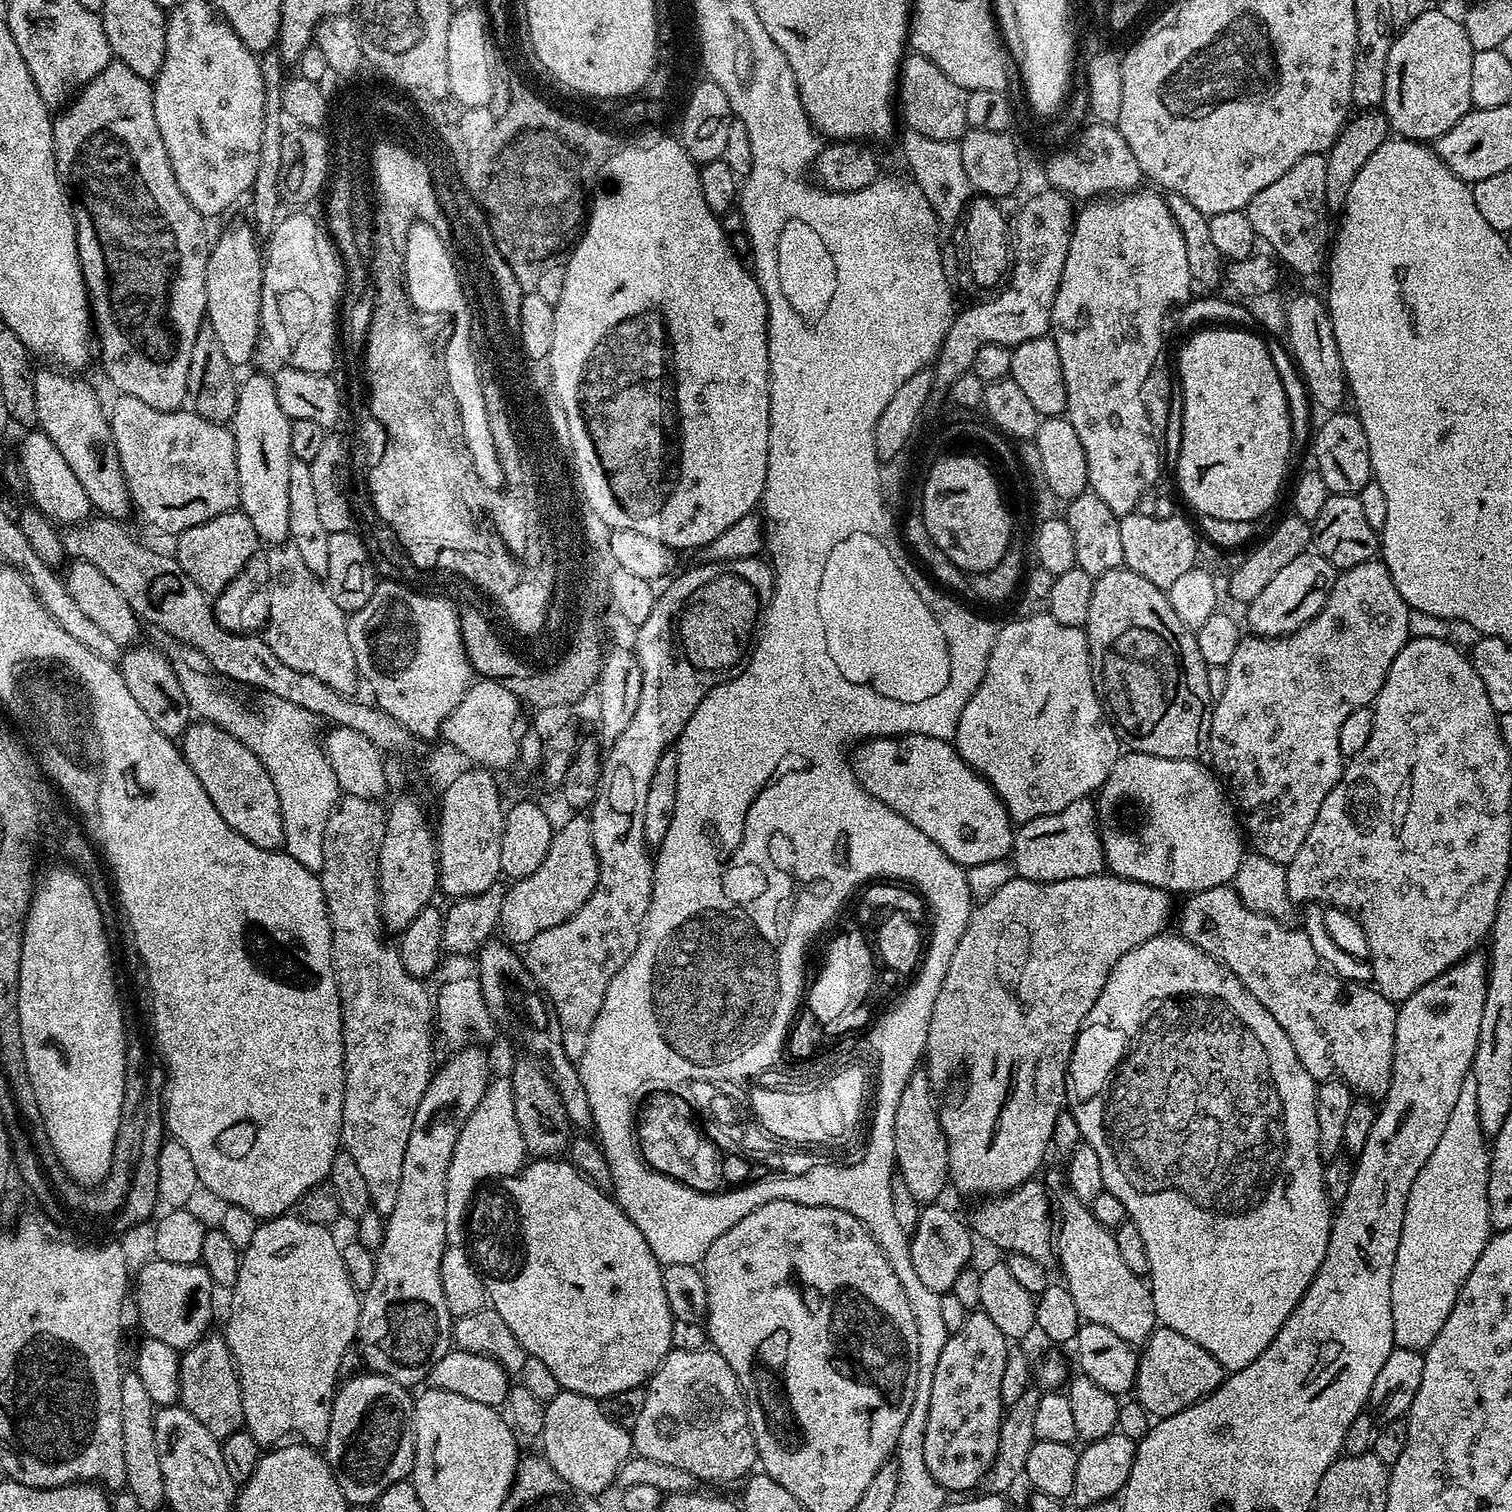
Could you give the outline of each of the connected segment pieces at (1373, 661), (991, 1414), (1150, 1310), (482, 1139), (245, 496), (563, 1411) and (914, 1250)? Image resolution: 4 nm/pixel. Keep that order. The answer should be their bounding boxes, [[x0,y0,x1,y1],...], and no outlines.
[[1207,558,1410,866],[922,1310,1009,1493],[1054,1190,1158,1346],[446,1079,525,1246],[230,375,292,546],[539,1391,633,1497],[910,1203,973,1294]]

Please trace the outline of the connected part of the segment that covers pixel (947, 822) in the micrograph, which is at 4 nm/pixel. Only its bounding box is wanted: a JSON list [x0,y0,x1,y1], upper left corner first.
[850,734,1014,869]

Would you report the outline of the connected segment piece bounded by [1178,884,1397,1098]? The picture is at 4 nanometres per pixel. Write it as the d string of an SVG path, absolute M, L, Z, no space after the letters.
M1223 884L1222 886L1214 886L1210 890L1202 890L1201 892L1191 893L1187 897L1188 900L1184 905L1178 908L1178 924L1180 920L1179 935L1185 940L1189 940L1194 946L1198 946L1206 954L1210 954L1216 960L1222 961L1228 969L1238 977L1242 982L1242 986L1246 986L1246 990L1250 990L1250 994L1254 994L1254 998L1258 998L1258 1002L1262 1002L1262 1006L1266 1006L1266 1010L1270 1010L1270 1014L1274 1014L1274 1022L1278 1022L1278 1026L1282 1026L1282 1030L1286 1030L1286 1034L1290 1038L1290 1042L1294 1046L1294 1054L1298 1054L1298 1062L1302 1062L1302 1066L1317 1080L1331 1080L1333 1078L1344 1081L1353 1093L1360 1098L1382 1098L1388 1093L1390 1086L1390 1078L1392 1077L1392 1059L1394 1058L1394 1026L1396 1025L1396 1009L1397 1005L1391 1000L1387 1000L1371 983L1356 983L1354 981L1343 980L1342 977L1335 974L1327 964L1318 956L1317 951L1310 944L1310 938L1299 927L1287 928L1284 922L1281 922L1275 916L1267 916L1265 912L1255 912L1250 910L1250 906L1246 906L1242 902L1242 898L1236 893L1235 887Z

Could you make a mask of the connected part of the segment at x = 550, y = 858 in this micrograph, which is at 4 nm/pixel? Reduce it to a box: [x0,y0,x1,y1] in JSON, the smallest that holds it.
[499,814,598,946]

